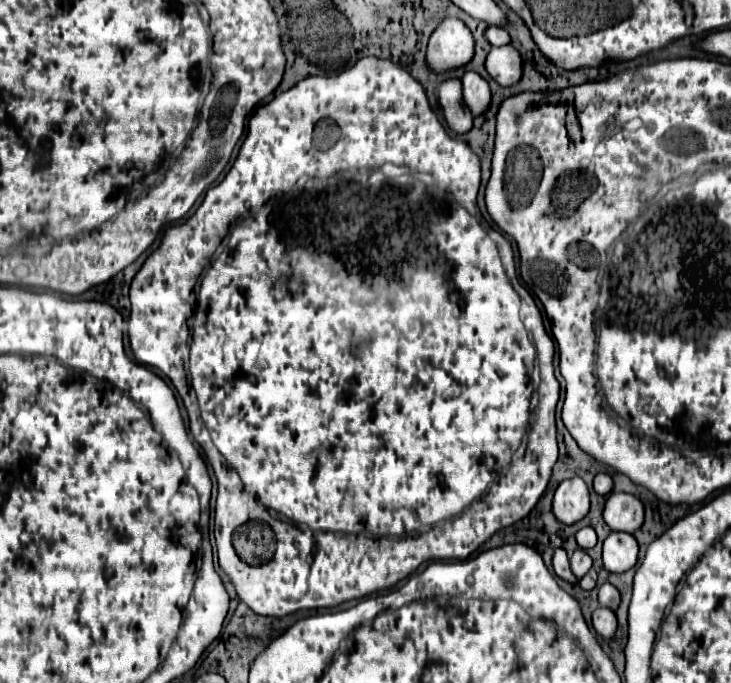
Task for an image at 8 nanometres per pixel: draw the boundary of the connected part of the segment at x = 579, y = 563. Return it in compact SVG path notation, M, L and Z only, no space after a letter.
M576 550L570 558L570 566L572 566L574 576L580 580L592 568L592 558L584 550Z

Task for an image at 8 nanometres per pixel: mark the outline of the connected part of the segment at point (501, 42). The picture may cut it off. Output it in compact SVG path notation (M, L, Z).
M490 26L490 28L486 30L486 38L488 38L488 42L490 42L492 46L506 46L506 44L510 44L510 36L508 36L508 32L506 32L504 28Z

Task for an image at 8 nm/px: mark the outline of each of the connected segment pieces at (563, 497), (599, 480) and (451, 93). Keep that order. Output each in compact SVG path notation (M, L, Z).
M574 476L556 488L554 502L552 502L552 512L558 522L570 526L580 522L590 508L590 496L588 496L588 486L582 478Z
M604 472L596 474L596 478L594 478L594 492L600 494L600 496L608 496L612 492L612 478L608 474L604 474Z
M452 78L444 80L444 84L438 88L438 102L444 110L444 118L452 132L466 134L472 130L474 116L462 98L460 80L452 80Z

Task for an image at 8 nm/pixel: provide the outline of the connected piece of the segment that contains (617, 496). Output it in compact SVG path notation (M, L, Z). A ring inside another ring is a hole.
M612 492L606 498L604 520L614 532L634 534L634 530L640 528L644 522L644 506L633 494Z

